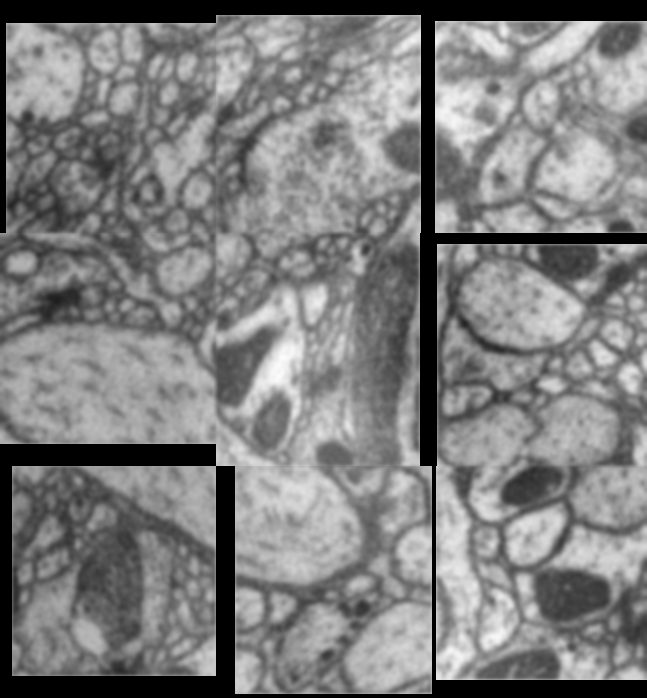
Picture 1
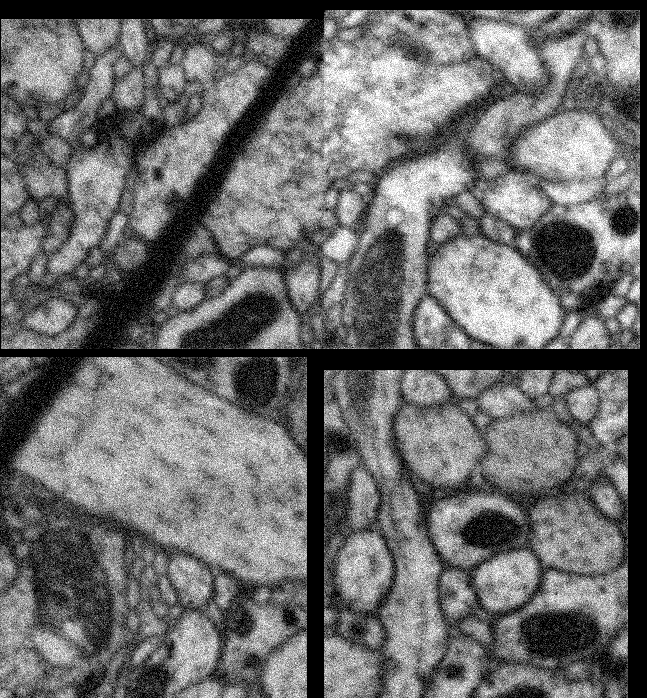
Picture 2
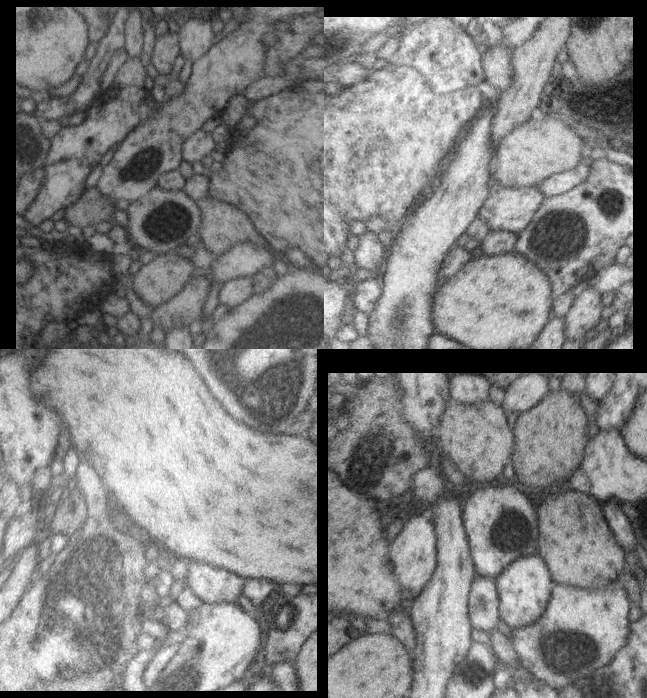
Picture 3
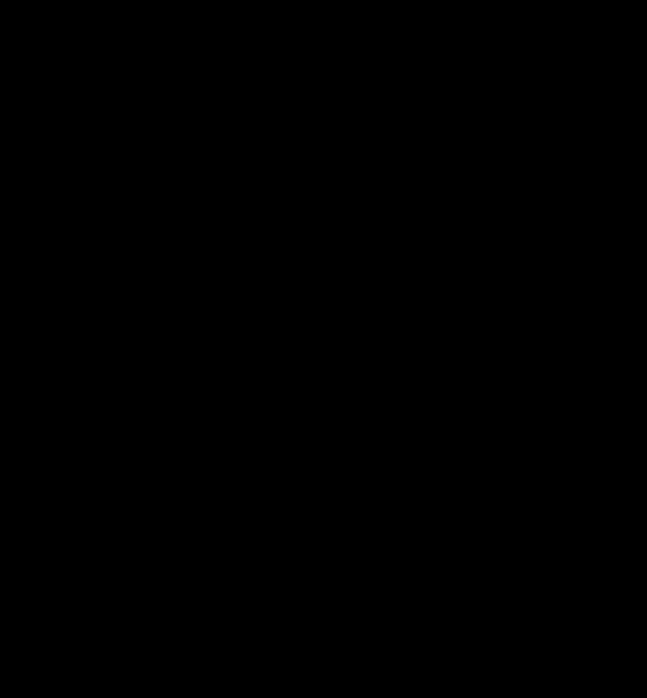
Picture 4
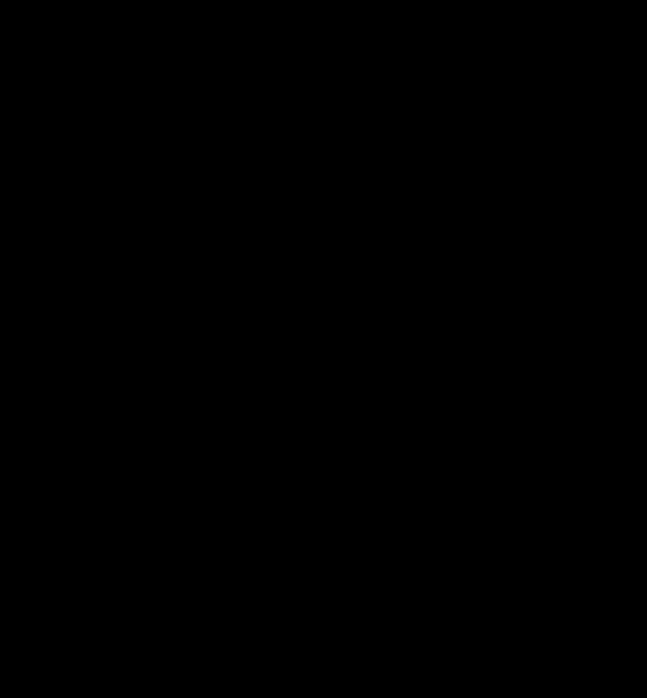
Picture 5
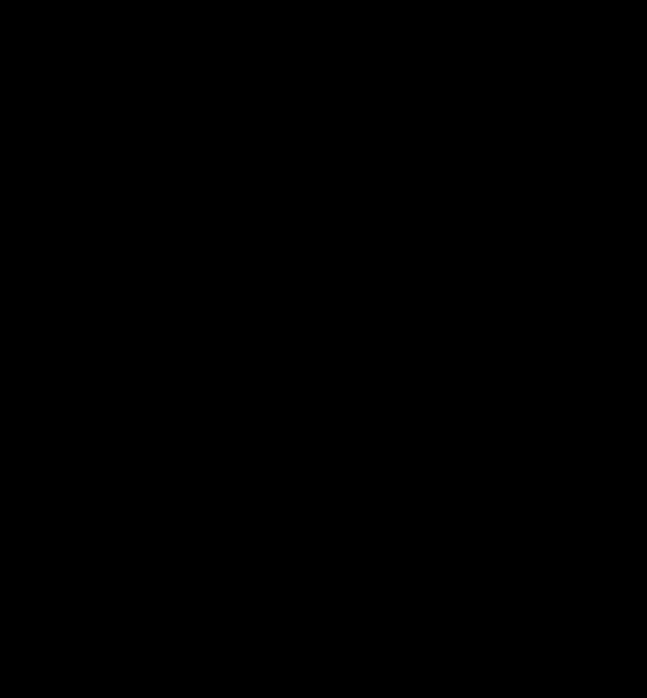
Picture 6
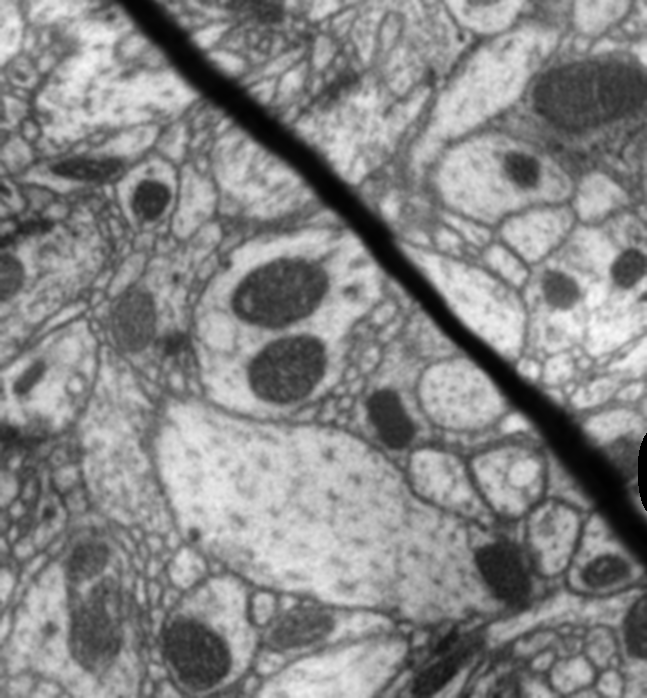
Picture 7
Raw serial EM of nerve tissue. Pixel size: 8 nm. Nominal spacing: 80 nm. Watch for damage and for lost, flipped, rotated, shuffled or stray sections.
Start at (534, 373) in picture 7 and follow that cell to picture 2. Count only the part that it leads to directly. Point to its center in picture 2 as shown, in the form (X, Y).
(535, 376)

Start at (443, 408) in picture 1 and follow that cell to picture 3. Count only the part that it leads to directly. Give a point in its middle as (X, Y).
(466, 388)

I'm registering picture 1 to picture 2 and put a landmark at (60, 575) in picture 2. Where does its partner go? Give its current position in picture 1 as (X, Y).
(102, 567)

